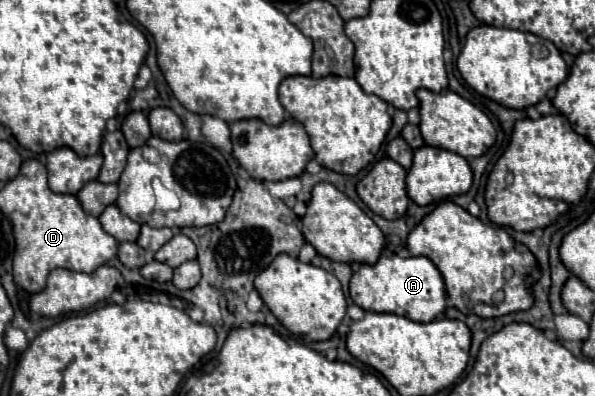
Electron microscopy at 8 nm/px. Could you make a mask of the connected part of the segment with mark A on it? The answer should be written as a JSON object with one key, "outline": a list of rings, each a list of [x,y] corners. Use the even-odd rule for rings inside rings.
{"outline":[[[382,255],[374,265],[360,265],[350,279],[350,297],[364,311],[394,313],[412,321],[428,323],[444,313],[446,291],[440,271],[426,257],[386,257]]]}

